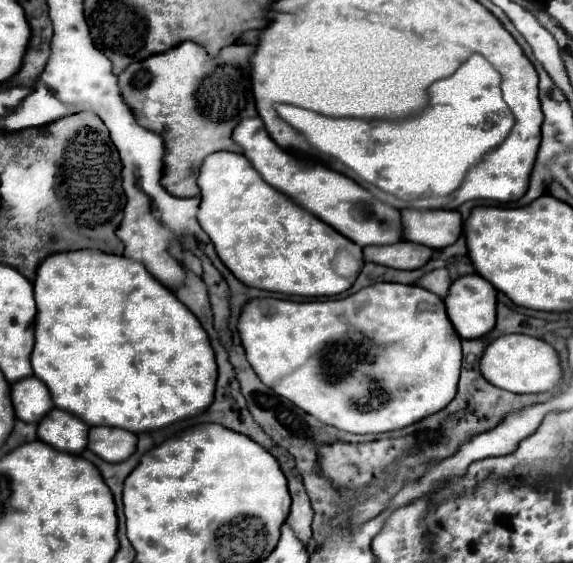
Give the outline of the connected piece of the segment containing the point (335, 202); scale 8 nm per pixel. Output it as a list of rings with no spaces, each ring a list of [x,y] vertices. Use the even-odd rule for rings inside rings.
[[[258,116],[240,120],[238,126],[234,128],[232,134],[234,142],[242,146],[244,156],[252,162],[252,166],[258,170],[258,174],[274,188],[290,196],[296,204],[330,224],[334,230],[342,232],[348,240],[356,242],[358,246],[384,246],[384,244],[396,244],[404,240],[402,232],[402,218],[400,210],[376,200],[368,190],[364,190],[360,184],[356,184],[352,178],[334,172],[326,166],[314,164],[314,166],[304,166],[296,162],[292,154],[286,150],[278,148],[274,140],[270,140],[262,120]]]

